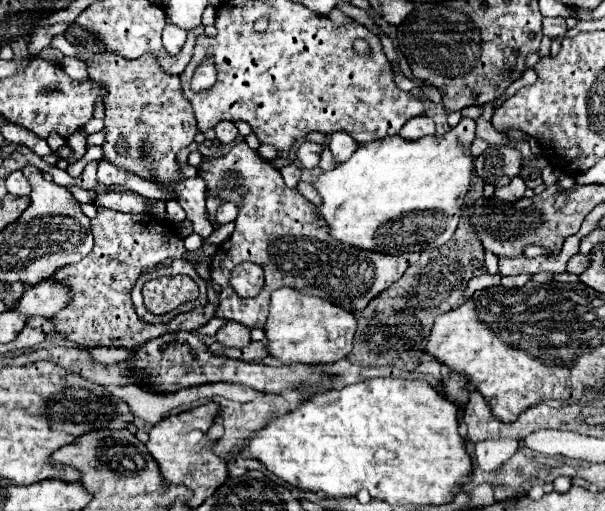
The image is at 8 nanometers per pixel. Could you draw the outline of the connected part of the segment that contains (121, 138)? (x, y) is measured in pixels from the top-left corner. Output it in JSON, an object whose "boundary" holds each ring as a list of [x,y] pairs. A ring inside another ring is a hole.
{"boundary":[[[70,24],[64,34],[68,42],[74,46],[82,46],[94,56],[84,60],[88,68],[88,76],[100,84],[106,84],[106,118],[104,132],[106,140],[102,144],[104,160],[112,162],[120,170],[128,174],[140,176],[144,180],[160,182],[160,184],[176,184],[184,180],[180,166],[176,162],[176,154],[194,142],[198,132],[196,116],[190,102],[182,94],[180,78],[168,76],[158,68],[154,56],[142,56],[138,60],[128,60],[104,48],[96,36],[90,36],[88,30],[78,24]]]}

